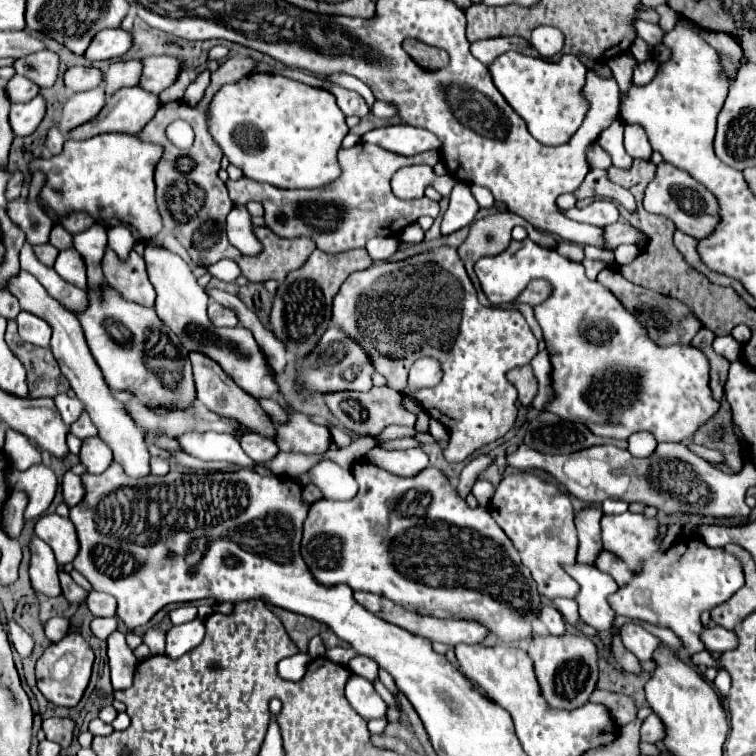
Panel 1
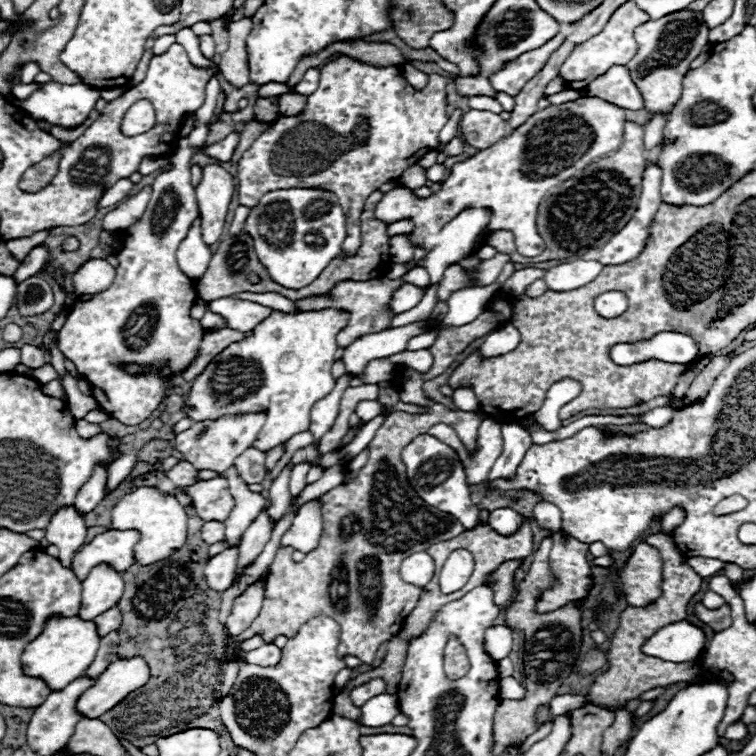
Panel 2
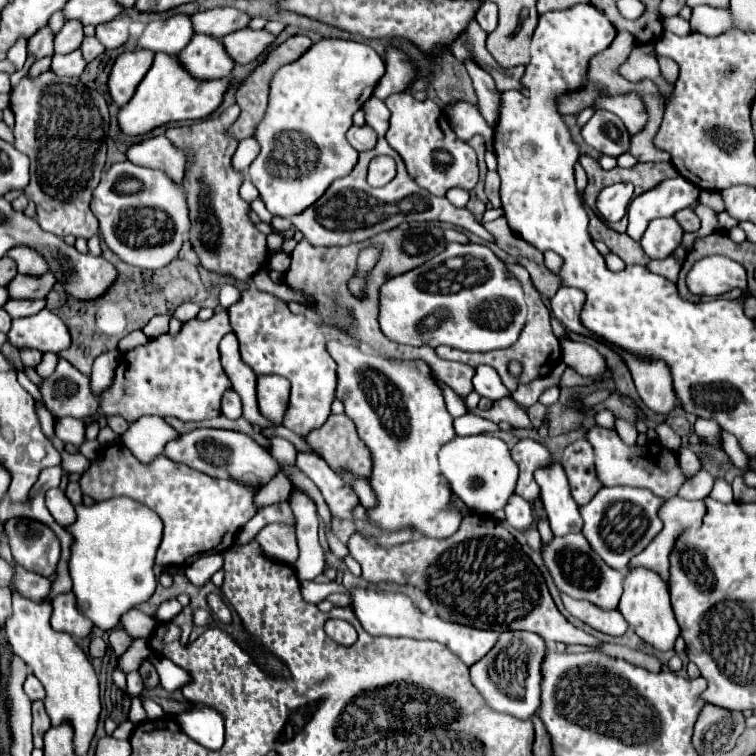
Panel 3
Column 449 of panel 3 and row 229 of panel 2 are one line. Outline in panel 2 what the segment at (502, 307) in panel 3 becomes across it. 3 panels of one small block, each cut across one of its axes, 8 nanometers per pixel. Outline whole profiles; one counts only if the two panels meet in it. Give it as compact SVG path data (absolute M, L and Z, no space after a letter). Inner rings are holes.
M282 188L262 196L260 204L250 210L244 232L254 238L258 260L266 266L272 280L284 288L298 290L314 282L318 274L340 254L346 238L346 222L334 192L318 188ZM308 234L316 238L314 244L306 242Z

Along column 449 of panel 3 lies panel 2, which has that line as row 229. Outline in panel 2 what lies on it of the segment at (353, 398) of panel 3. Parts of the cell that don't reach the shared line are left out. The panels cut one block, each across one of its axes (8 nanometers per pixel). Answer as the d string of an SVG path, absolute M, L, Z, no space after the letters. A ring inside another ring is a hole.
M578 98L560 106L548 106L532 114L520 128L490 148L454 164L442 188L428 198L416 198L414 192L402 188L400 178L394 180L398 186L382 196L374 216L384 224L410 220L414 230L404 236L414 248L424 248L428 254L438 240L438 232L454 220L458 212L464 212L466 208L490 208L486 234L510 230L518 240L520 254L538 256L544 250L544 242L536 230L536 216L544 194L554 184L564 182L578 170L586 168L590 160L616 152L622 144L624 122L624 110L600 98ZM586 124L590 126L594 138L586 138Z

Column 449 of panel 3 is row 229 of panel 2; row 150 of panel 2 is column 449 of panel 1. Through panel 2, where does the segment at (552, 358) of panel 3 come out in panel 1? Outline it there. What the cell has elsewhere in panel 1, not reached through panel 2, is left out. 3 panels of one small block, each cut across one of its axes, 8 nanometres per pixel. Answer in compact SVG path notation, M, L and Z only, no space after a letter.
M438 246L406 260L378 262L366 270L352 272L334 298L332 324L340 326L350 338L362 344L370 354L376 372L384 374L388 386L398 392L406 392L408 370L418 358L432 356L442 364L442 382L434 388L418 390L416 398L432 418L440 420L452 432L450 444L444 452L448 462L466 460L472 452L502 438L514 426L518 414L518 392L506 380L506 372L530 364L538 354L538 340L516 308L484 308L478 302L476 288L472 286L454 246Z

